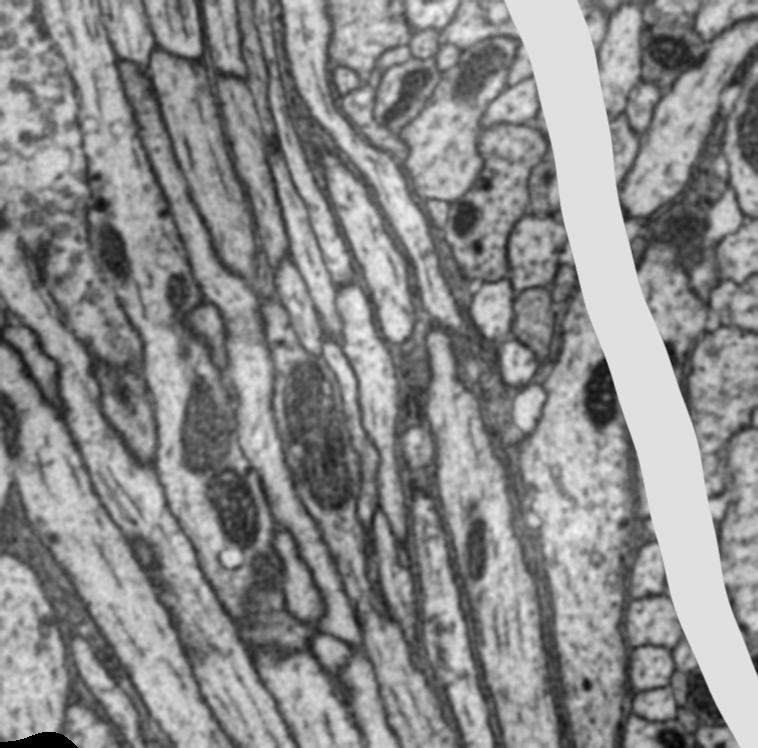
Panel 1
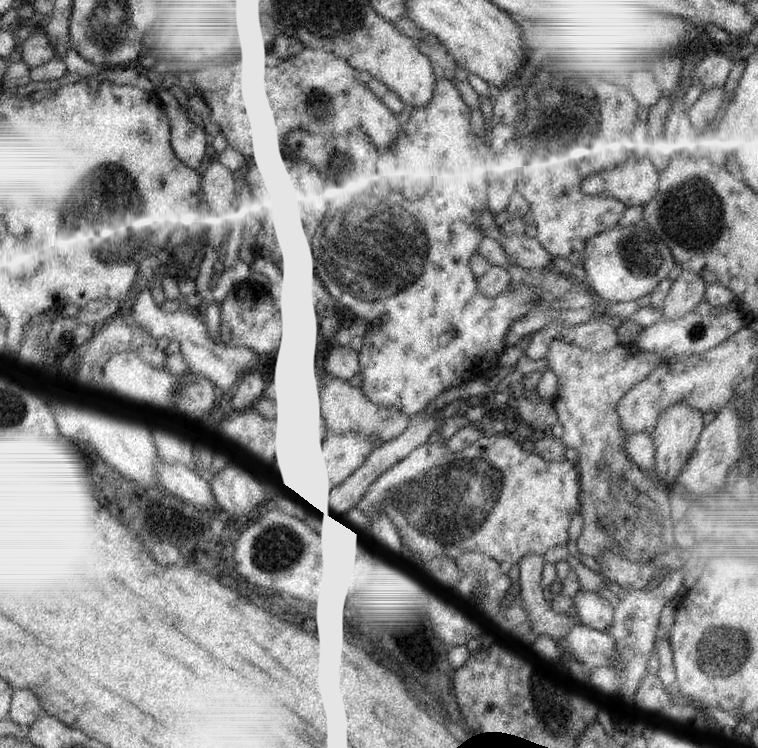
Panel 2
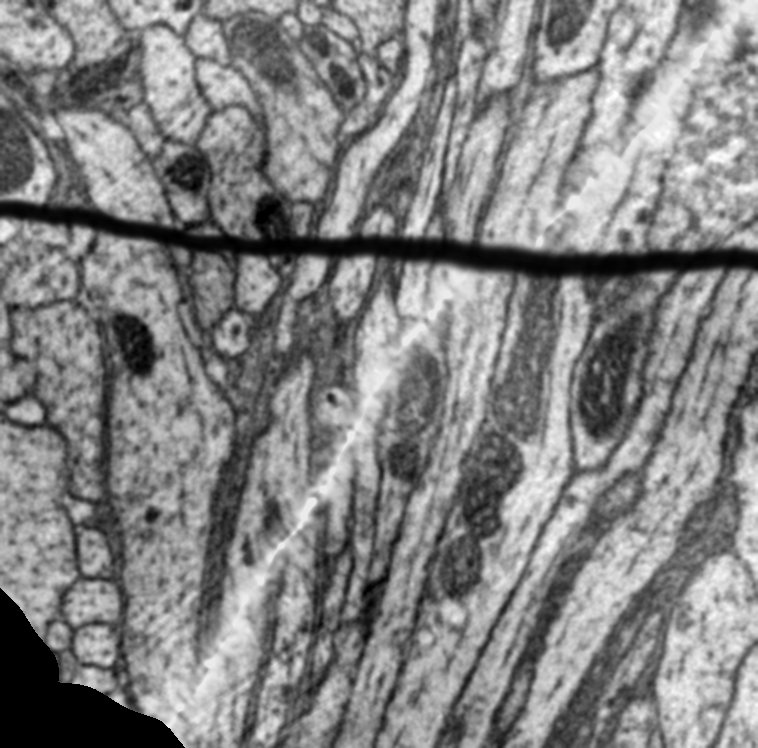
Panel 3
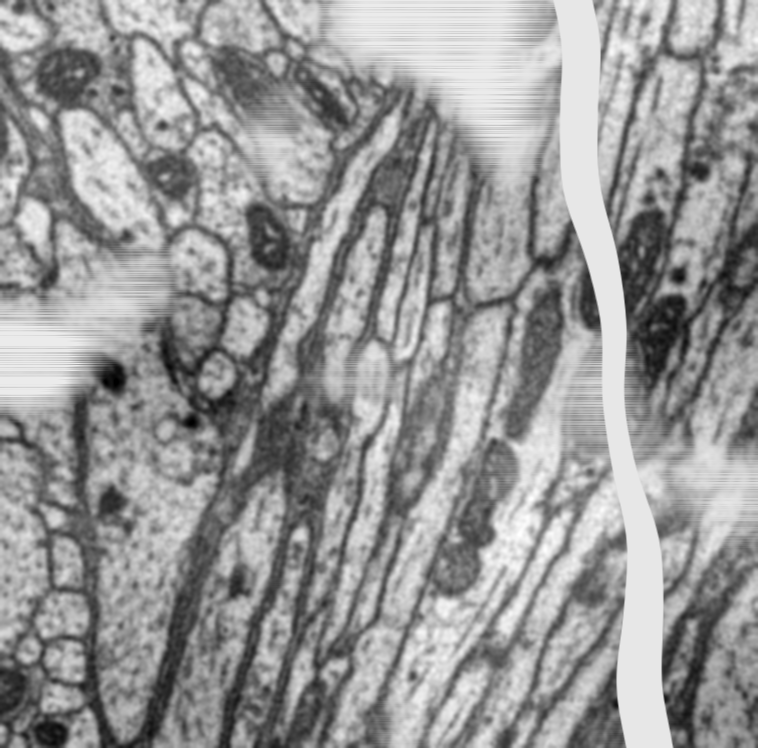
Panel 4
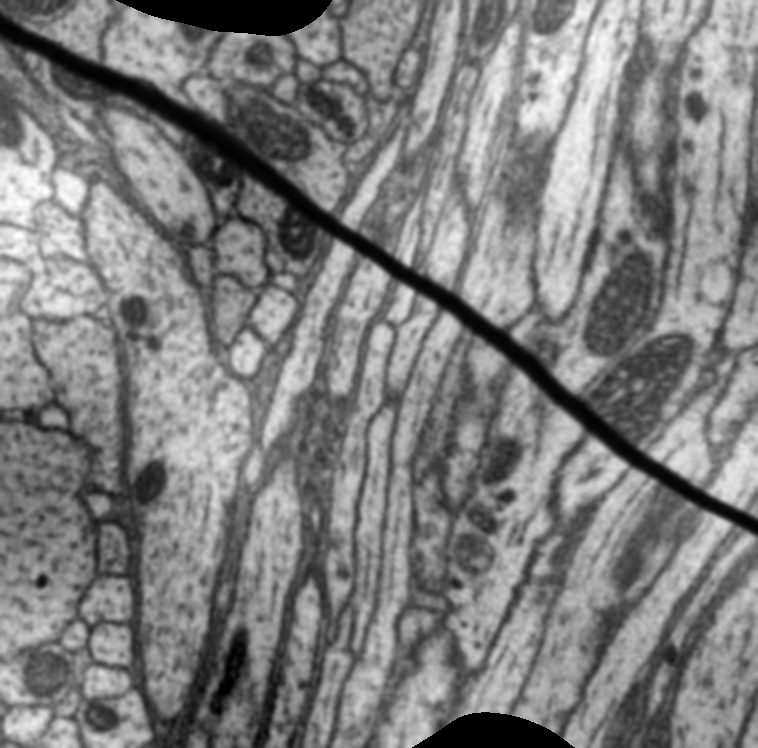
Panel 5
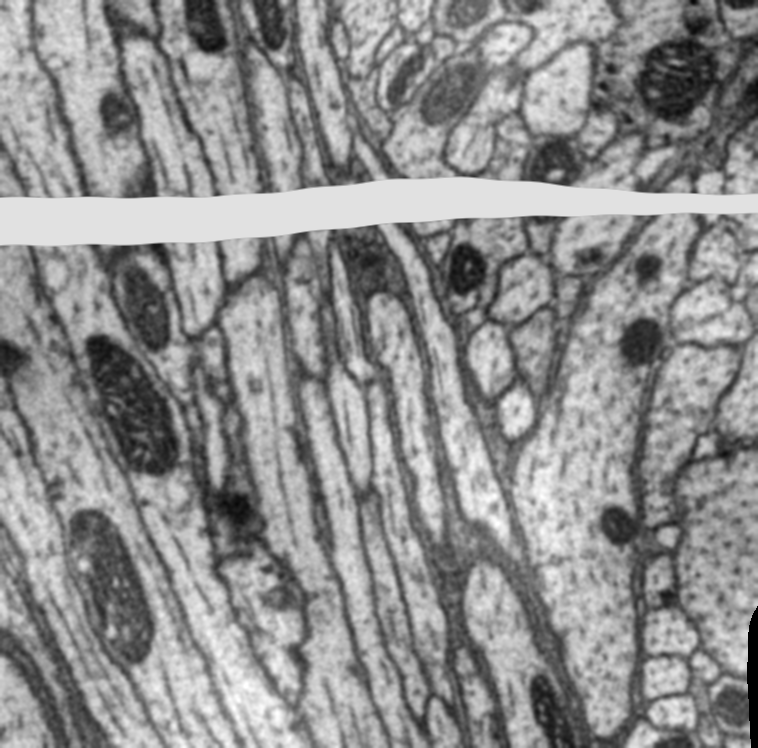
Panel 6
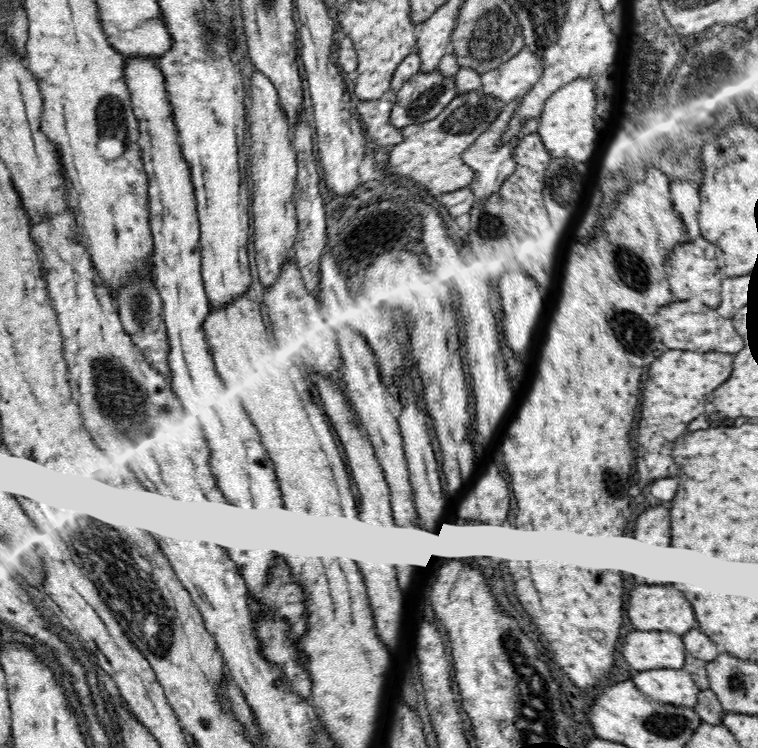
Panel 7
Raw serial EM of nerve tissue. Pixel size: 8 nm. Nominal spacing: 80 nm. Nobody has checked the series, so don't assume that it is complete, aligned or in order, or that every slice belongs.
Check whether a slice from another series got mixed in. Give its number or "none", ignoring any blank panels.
2

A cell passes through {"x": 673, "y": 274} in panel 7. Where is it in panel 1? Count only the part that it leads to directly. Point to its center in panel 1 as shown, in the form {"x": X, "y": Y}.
{"x": 739, "y": 256}

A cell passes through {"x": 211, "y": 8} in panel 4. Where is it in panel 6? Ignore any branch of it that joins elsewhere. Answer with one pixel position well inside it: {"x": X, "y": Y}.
{"x": 466, "y": 2}

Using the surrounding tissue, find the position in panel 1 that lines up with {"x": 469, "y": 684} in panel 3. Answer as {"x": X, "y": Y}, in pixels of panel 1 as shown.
{"x": 250, "y": 676}

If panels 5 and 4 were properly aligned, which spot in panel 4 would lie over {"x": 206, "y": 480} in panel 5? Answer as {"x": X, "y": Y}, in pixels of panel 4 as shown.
{"x": 174, "y": 515}

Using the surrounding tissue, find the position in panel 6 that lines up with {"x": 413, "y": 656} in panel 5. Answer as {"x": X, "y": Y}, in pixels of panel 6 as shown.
{"x": 362, "y": 704}

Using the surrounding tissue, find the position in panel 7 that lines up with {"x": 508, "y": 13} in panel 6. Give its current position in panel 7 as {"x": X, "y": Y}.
{"x": 533, "y": 40}

